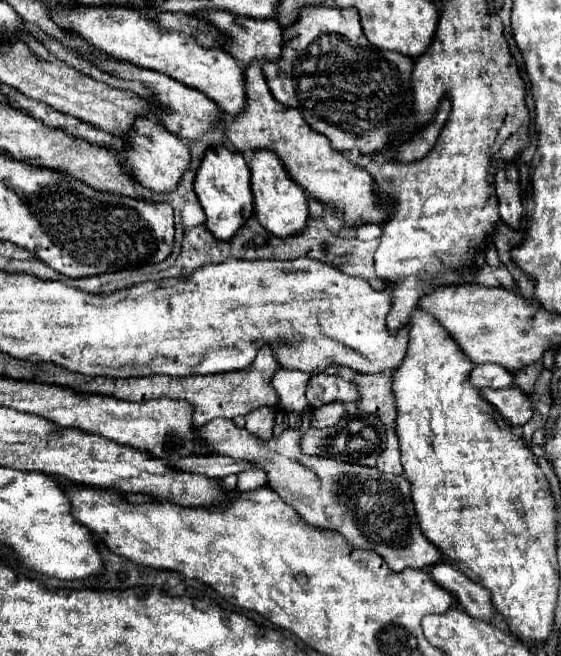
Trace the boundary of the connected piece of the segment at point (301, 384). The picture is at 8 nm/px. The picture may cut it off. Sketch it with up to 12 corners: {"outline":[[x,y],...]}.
{"outline":[[280,368],[274,388],[286,412],[304,414],[310,374]]}

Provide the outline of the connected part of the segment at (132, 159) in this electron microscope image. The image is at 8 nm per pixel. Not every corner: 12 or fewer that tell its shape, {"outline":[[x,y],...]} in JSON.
{"outline":[[138,116],[118,152],[122,170],[156,192],[190,166],[188,144]]}

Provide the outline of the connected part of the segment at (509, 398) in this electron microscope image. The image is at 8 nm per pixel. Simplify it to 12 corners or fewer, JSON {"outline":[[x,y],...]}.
{"outline":[[516,386],[486,388],[482,396],[514,426],[534,414],[532,396]]}

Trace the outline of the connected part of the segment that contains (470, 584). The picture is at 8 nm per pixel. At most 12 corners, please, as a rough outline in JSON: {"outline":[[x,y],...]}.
{"outline":[[452,564],[428,574],[458,598],[468,616],[494,618],[490,592]]}

